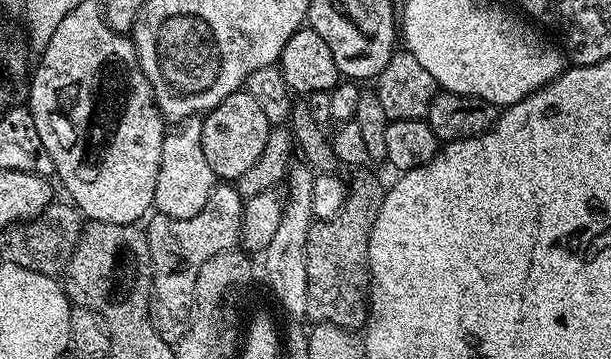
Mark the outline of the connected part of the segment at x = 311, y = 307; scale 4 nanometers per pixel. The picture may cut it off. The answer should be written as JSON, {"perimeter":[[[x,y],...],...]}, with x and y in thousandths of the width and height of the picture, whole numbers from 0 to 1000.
{"perimeter":[[[596,476],[568,518],[563,571],[548,607],[537,613],[537,660],[511,671],[509,724],[501,733],[499,886],[512,903],[558,908],[571,922],[594,914],[601,897],[607,808],[604,660],[612,610],[628,563],[632,521],[612,487]]]}

